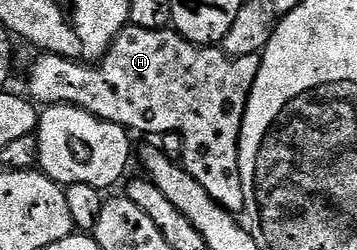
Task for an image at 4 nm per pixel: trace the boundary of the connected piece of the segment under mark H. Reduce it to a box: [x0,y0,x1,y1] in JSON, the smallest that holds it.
[26,26,259,212]

